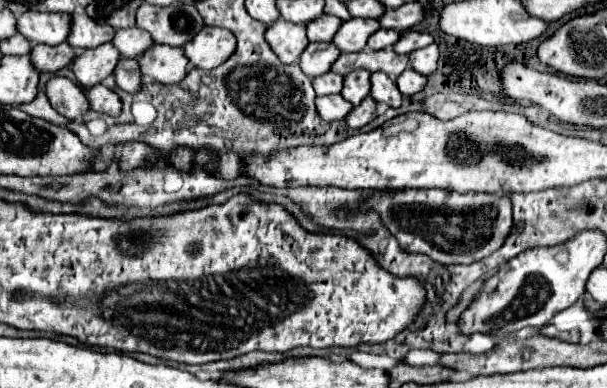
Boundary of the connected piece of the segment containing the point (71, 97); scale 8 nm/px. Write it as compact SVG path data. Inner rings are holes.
M52 76L46 82L46 98L50 106L68 120L80 120L88 110L82 88L64 76Z

